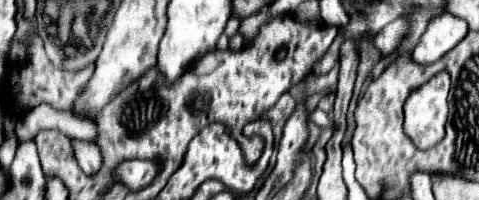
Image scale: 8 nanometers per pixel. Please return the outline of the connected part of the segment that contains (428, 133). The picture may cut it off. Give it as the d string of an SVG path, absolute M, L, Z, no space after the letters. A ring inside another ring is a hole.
M443 70L413 90L405 102L405 134L419 150L437 146L445 136L449 86L451 76Z

